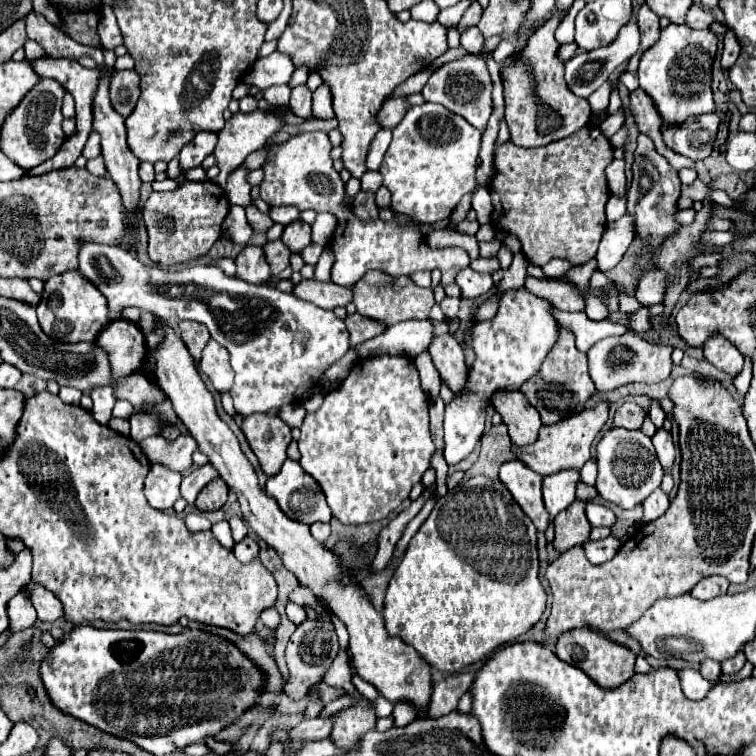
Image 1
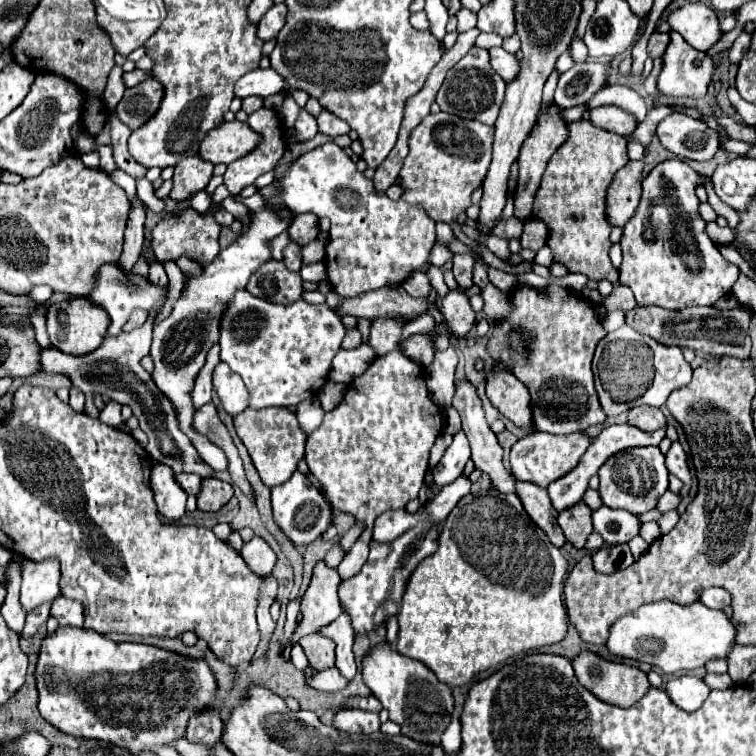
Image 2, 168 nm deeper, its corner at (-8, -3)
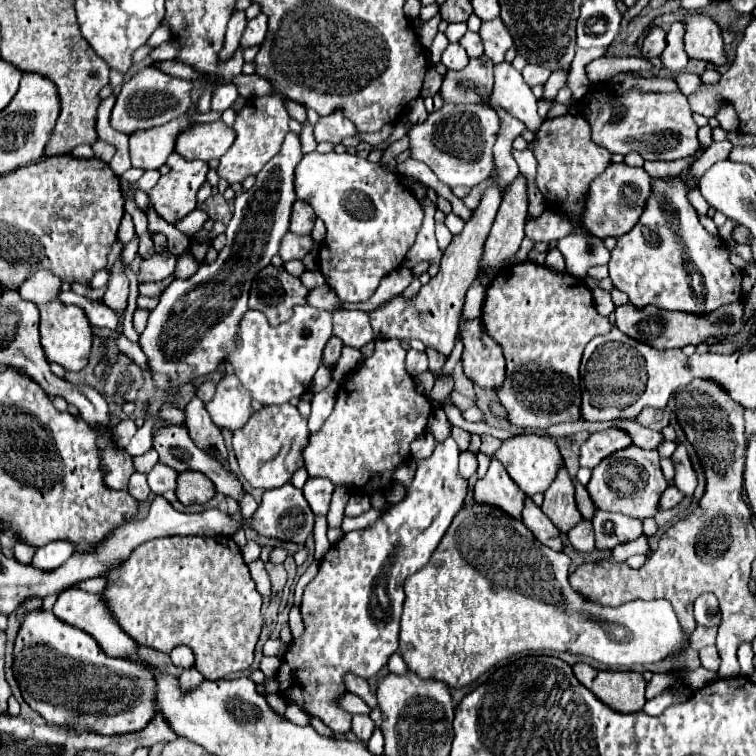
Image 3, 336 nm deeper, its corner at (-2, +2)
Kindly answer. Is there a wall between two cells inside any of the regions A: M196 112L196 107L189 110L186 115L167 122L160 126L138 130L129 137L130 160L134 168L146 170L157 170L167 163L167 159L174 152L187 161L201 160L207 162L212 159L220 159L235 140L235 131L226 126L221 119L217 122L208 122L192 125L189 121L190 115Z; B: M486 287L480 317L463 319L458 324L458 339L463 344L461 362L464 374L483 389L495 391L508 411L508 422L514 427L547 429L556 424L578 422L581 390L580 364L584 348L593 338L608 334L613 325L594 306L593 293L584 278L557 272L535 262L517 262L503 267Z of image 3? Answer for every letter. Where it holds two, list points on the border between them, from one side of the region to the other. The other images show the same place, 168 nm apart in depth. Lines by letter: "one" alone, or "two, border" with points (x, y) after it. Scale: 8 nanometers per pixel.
A: two, border (192, 126), (185, 127), (176, 136), (174, 139), (174, 150)
B: two, border (480, 317), (484, 330), (501, 347), (505, 363), (504, 379), (496, 391)

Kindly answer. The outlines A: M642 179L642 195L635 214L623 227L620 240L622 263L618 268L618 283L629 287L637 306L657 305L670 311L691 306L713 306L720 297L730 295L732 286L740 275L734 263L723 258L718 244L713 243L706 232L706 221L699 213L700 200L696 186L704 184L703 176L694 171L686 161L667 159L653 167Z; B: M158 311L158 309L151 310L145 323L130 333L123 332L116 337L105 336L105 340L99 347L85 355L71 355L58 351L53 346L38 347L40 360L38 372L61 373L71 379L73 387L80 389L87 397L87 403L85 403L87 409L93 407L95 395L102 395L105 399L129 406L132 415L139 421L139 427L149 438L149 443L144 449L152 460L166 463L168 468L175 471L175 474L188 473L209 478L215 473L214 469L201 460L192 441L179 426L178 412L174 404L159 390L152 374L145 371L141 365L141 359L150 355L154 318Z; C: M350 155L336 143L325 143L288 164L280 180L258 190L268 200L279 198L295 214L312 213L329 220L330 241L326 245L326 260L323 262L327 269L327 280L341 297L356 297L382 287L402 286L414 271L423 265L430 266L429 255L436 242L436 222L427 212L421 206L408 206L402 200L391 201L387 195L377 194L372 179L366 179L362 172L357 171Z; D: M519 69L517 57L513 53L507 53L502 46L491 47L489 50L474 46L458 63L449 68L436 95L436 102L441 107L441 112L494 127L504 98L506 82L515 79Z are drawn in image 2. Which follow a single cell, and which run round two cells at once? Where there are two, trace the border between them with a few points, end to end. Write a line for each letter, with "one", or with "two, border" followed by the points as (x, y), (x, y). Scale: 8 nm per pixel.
A: one
B: one
C: one
D: two, border (488, 50), (492, 68), (505, 82)

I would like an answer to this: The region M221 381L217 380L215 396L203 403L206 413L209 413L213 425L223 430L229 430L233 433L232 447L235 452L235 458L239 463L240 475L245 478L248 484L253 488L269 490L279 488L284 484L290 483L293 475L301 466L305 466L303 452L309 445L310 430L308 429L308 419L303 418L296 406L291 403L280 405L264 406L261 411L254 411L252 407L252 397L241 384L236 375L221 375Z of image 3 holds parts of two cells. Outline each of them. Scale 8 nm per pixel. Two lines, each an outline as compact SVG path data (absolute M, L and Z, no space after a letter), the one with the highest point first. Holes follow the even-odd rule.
M221 375L217 380L215 396L203 403L213 425L229 432L245 427L254 414L252 397L236 375Z
M291 403L280 405L264 406L261 411L254 411L251 419L245 427L233 433L232 447L235 458L239 463L240 475L245 478L253 488L269 490L279 488L284 484L290 483L293 475L301 466L305 466L303 452L309 445L310 430L308 429L308 419L303 418L296 406Z

